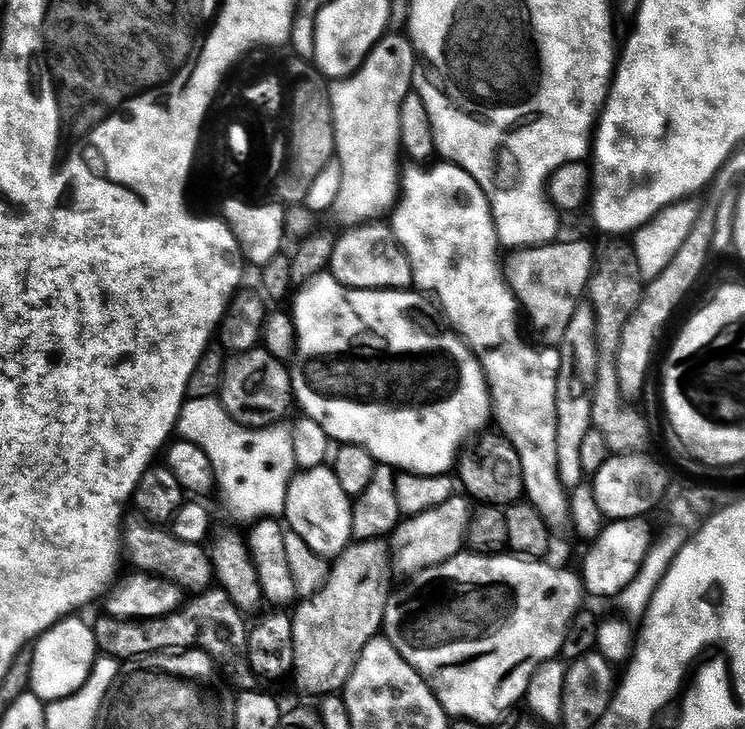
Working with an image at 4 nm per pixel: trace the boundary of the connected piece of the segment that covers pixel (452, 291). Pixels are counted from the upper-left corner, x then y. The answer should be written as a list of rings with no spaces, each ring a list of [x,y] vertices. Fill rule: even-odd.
[[[447,162],[433,163],[431,166],[408,166],[402,172],[402,191],[398,197],[398,203],[390,216],[390,227],[392,233],[396,236],[396,240],[400,243],[408,261],[412,267],[413,285],[425,297],[431,298],[438,305],[442,316],[449,320],[451,331],[455,332],[469,348],[472,349],[476,356],[476,361],[482,366],[484,377],[488,380],[488,392],[492,395],[492,414],[494,424],[497,424],[499,431],[504,439],[510,441],[514,446],[514,450],[518,454],[518,458],[522,462],[522,474],[524,475],[524,490],[526,493],[527,503],[533,504],[542,514],[542,518],[546,521],[549,528],[559,530],[559,528],[568,528],[570,524],[570,496],[564,487],[562,478],[558,474],[558,422],[556,421],[556,379],[560,376],[560,352],[557,349],[548,348],[545,352],[539,352],[536,348],[524,344],[524,336],[520,333],[520,316],[521,306],[516,300],[516,295],[512,293],[512,288],[508,285],[507,279],[503,272],[500,261],[500,252],[502,253],[502,245],[496,227],[494,226],[494,218],[492,217],[492,207],[486,198],[482,186],[478,186],[478,182],[474,182],[474,178],[466,170],[462,170],[457,164]]]

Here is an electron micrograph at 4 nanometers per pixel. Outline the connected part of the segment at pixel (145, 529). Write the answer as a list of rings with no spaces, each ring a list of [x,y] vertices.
[[[139,522],[126,532],[126,552],[132,555],[133,569],[174,583],[188,594],[209,591],[214,584],[213,566],[209,553],[199,543],[180,541],[171,531],[160,526]]]

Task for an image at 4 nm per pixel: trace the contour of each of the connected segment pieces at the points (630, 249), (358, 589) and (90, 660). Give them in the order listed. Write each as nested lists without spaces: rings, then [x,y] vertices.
[[[608,238],[594,260],[592,279],[588,282],[587,299],[592,299],[590,311],[594,317],[594,336],[600,339],[600,369],[596,372],[596,384],[592,394],[592,426],[603,439],[603,443],[616,454],[627,454],[633,450],[647,449],[648,424],[631,412],[620,394],[616,373],[616,351],[620,335],[626,322],[638,310],[642,295],[642,277],[635,247],[624,238]]]
[[[363,539],[348,545],[342,554],[331,561],[331,572],[325,588],[303,599],[300,610],[292,616],[294,630],[294,666],[296,688],[308,696],[323,698],[339,693],[352,676],[354,666],[374,637],[381,635],[384,615],[390,599],[388,572],[390,573],[390,548],[384,540]]]
[[[73,614],[66,620],[59,620],[50,631],[45,632],[35,641],[32,654],[31,695],[45,702],[70,698],[90,678],[92,667],[96,664],[98,649],[96,646],[96,630],[91,623],[79,620]]]

